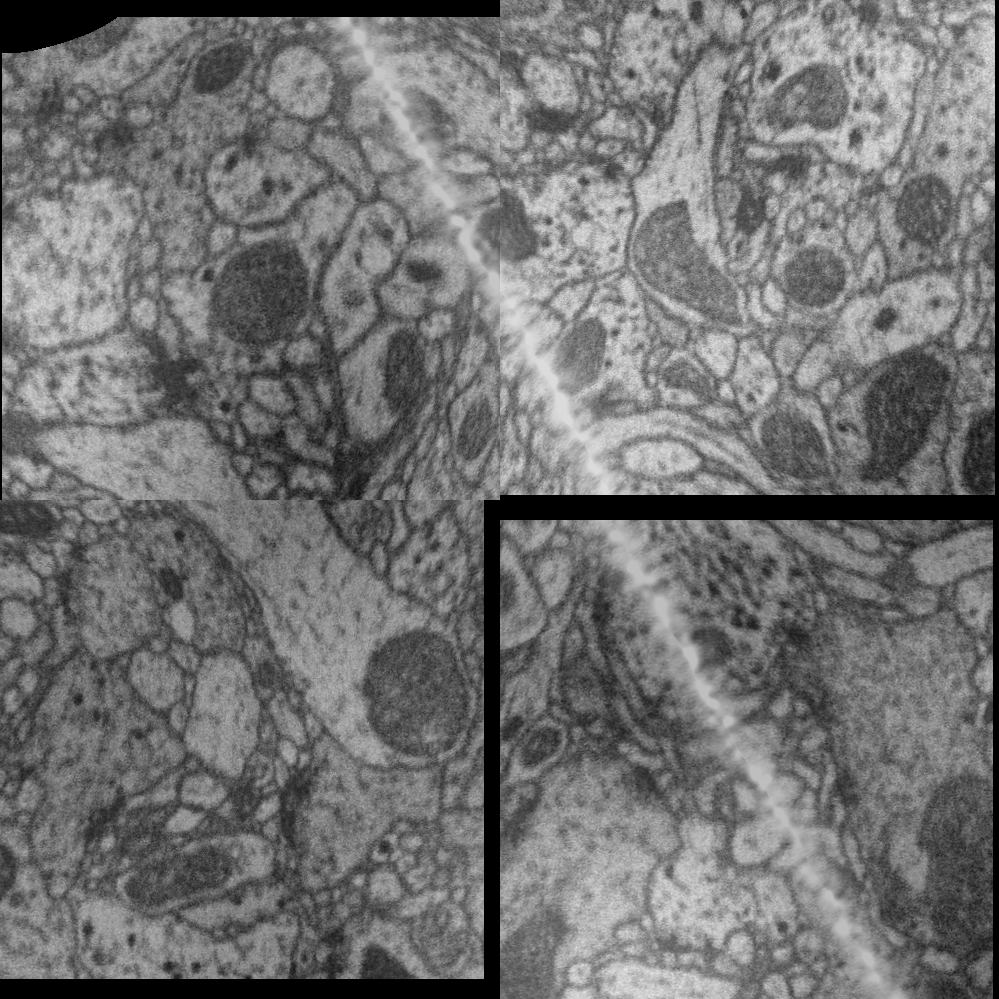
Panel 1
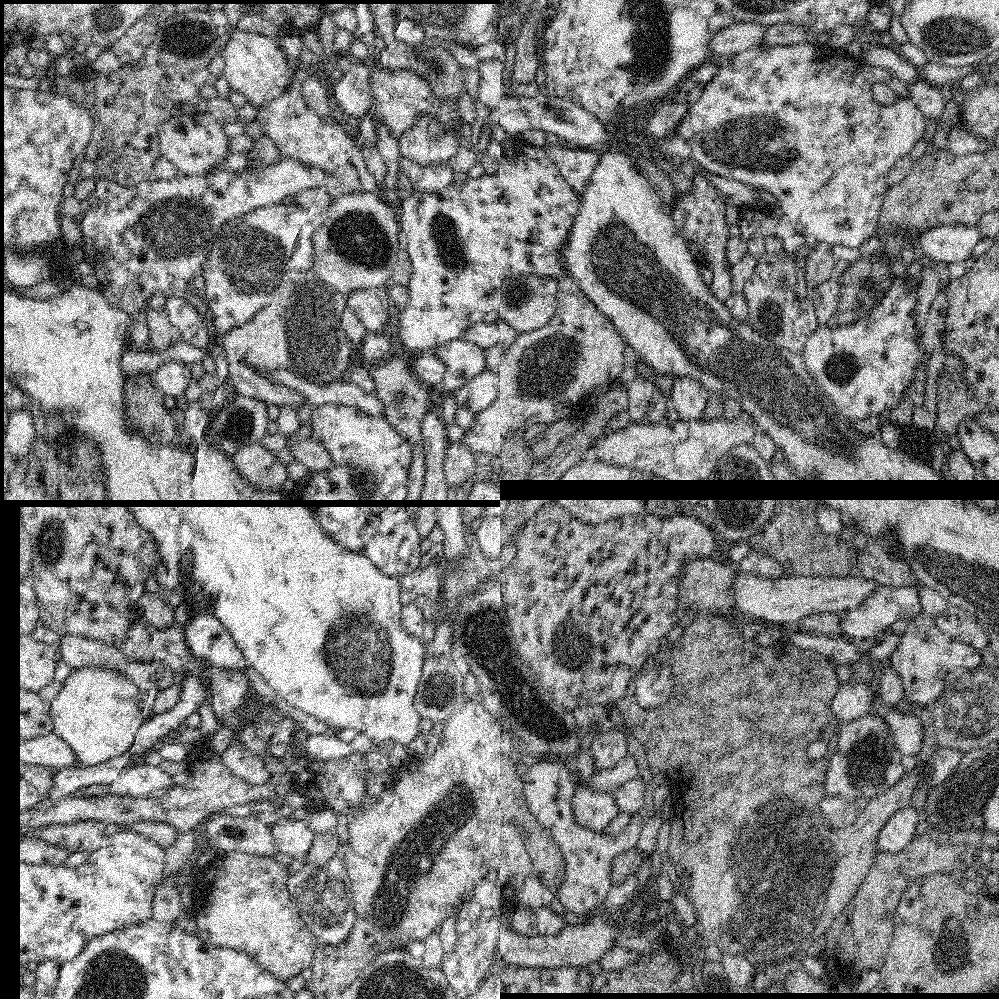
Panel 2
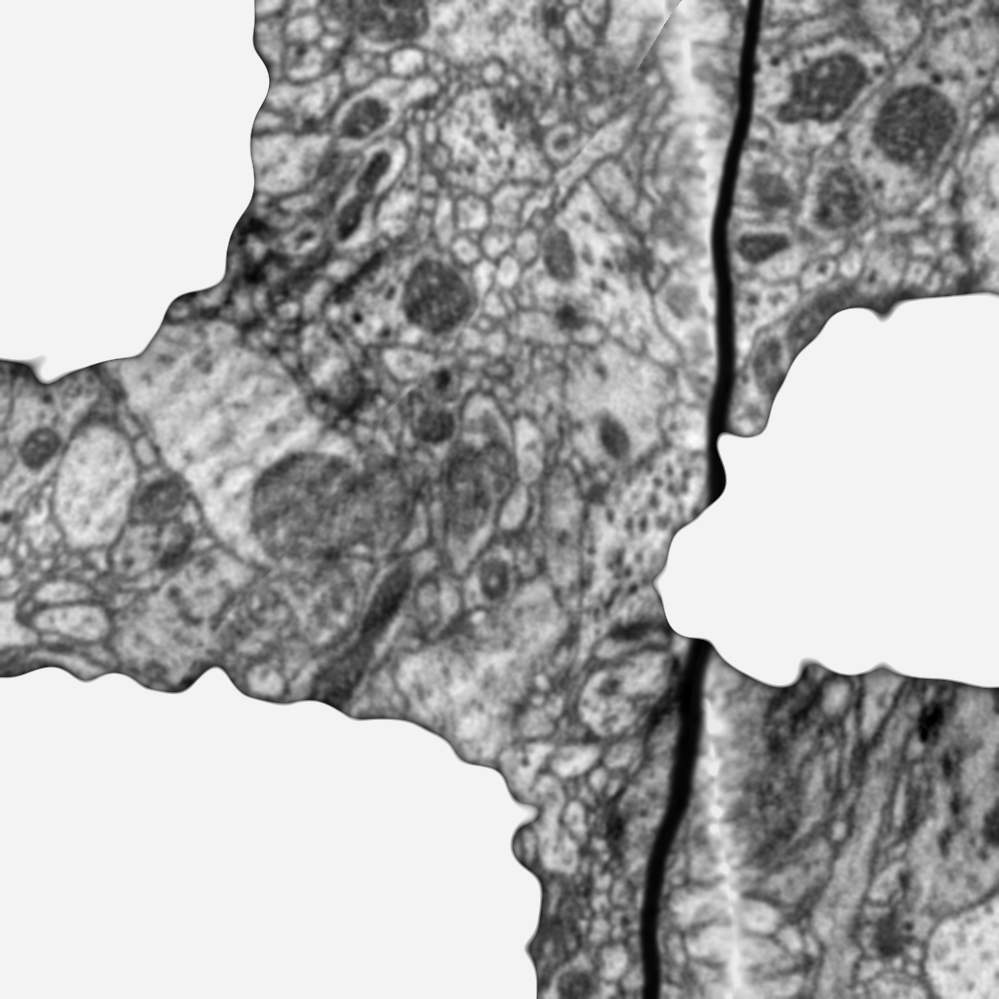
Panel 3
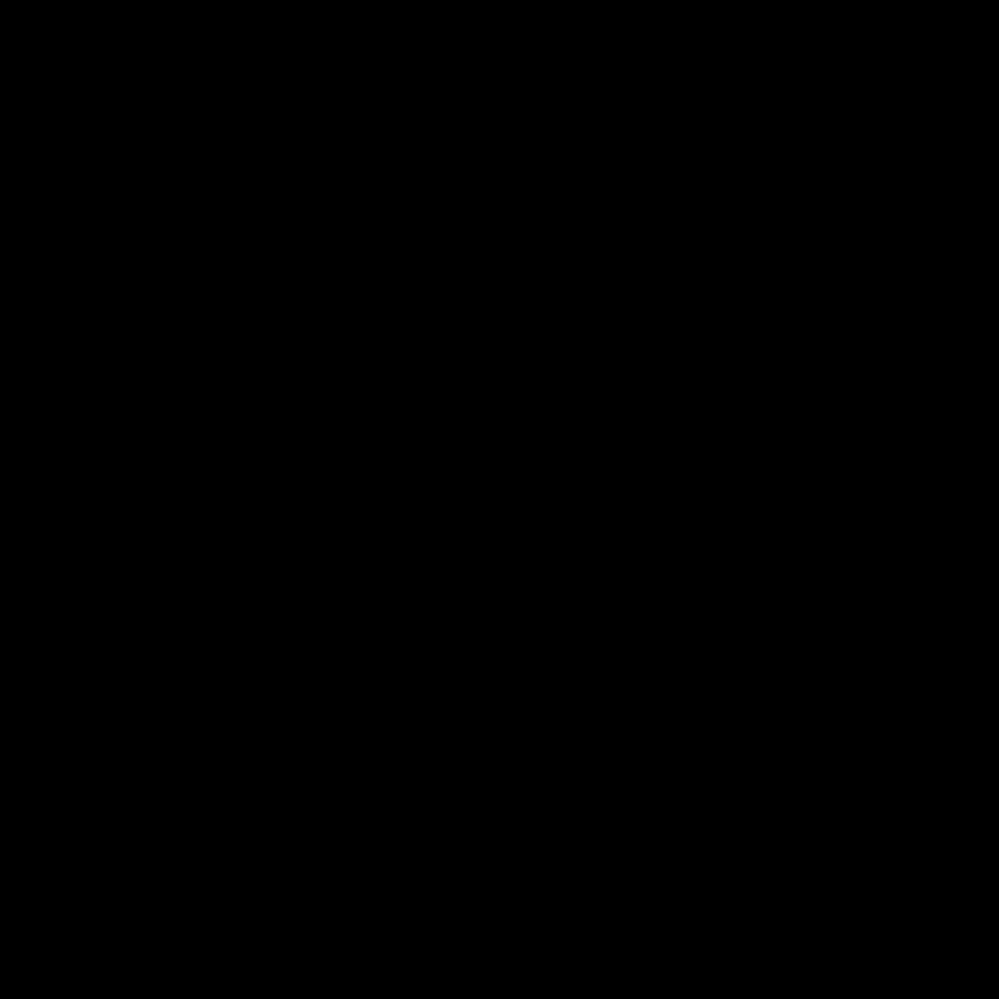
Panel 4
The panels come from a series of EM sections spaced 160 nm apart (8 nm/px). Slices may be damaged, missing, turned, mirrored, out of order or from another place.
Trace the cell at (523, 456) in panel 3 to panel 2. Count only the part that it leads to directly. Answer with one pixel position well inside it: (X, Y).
(497, 536)

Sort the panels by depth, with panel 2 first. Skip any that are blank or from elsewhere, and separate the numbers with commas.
2, 1, 3

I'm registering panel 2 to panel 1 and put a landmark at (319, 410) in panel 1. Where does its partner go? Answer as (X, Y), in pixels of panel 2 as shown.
(210, 331)

